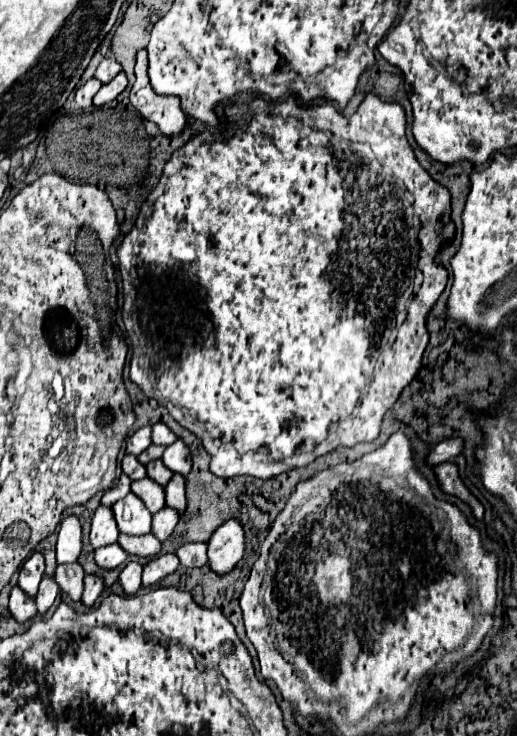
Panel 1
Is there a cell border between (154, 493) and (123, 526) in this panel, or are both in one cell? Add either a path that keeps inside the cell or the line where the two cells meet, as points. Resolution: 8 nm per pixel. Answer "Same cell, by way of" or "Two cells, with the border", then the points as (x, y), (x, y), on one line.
Two cells, with the border (131, 491), (134, 492), (134, 494), (137, 494), (144, 501), (145, 507), (148, 508), (148, 510), (153, 515)

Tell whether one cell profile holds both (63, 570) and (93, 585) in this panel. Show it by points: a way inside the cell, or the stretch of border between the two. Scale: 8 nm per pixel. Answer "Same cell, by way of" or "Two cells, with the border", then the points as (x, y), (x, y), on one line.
Two cells, with the border (81, 600), (82, 594), (84, 593), (84, 578), (87, 575)

